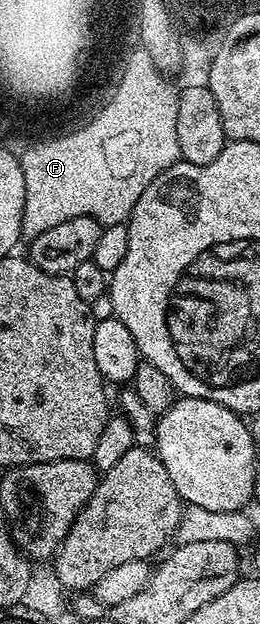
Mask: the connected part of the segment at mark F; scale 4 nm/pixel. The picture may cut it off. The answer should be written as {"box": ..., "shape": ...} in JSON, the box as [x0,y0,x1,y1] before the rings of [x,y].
{"box":[22,50,180,240],"shape":[[[138,50],[126,62],[126,67],[122,70],[122,79],[113,87],[114,94],[109,95],[110,103],[107,107],[97,111],[98,115],[91,120],[87,126],[79,125],[71,135],[66,135],[64,140],[49,142],[49,145],[38,146],[37,149],[30,151],[26,156],[26,163],[22,165],[24,172],[24,216],[22,217],[22,238],[29,240],[40,236],[40,232],[48,232],[48,228],[56,228],[56,224],[64,224],[64,220],[72,220],[72,216],[88,216],[94,214],[97,202],[102,202],[102,214],[100,213],[100,221],[103,227],[121,226],[127,221],[132,212],[132,208],[136,208],[136,200],[140,200],[140,196],[144,196],[144,188],[148,188],[148,184],[152,184],[152,180],[156,180],[156,176],[160,176],[160,172],[164,172],[168,168],[172,168],[172,164],[180,161],[180,144],[176,144],[176,104],[178,103],[179,87],[173,86],[174,82],[166,77],[156,68],[152,62],[152,53]]]}

